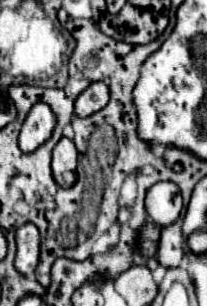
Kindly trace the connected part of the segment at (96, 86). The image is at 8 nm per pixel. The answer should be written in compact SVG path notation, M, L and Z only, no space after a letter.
M96 81L92 85L88 85L80 97L76 99L76 115L78 117L88 117L100 109L104 109L110 101L110 91L108 91L108 85L102 83L102 81Z

